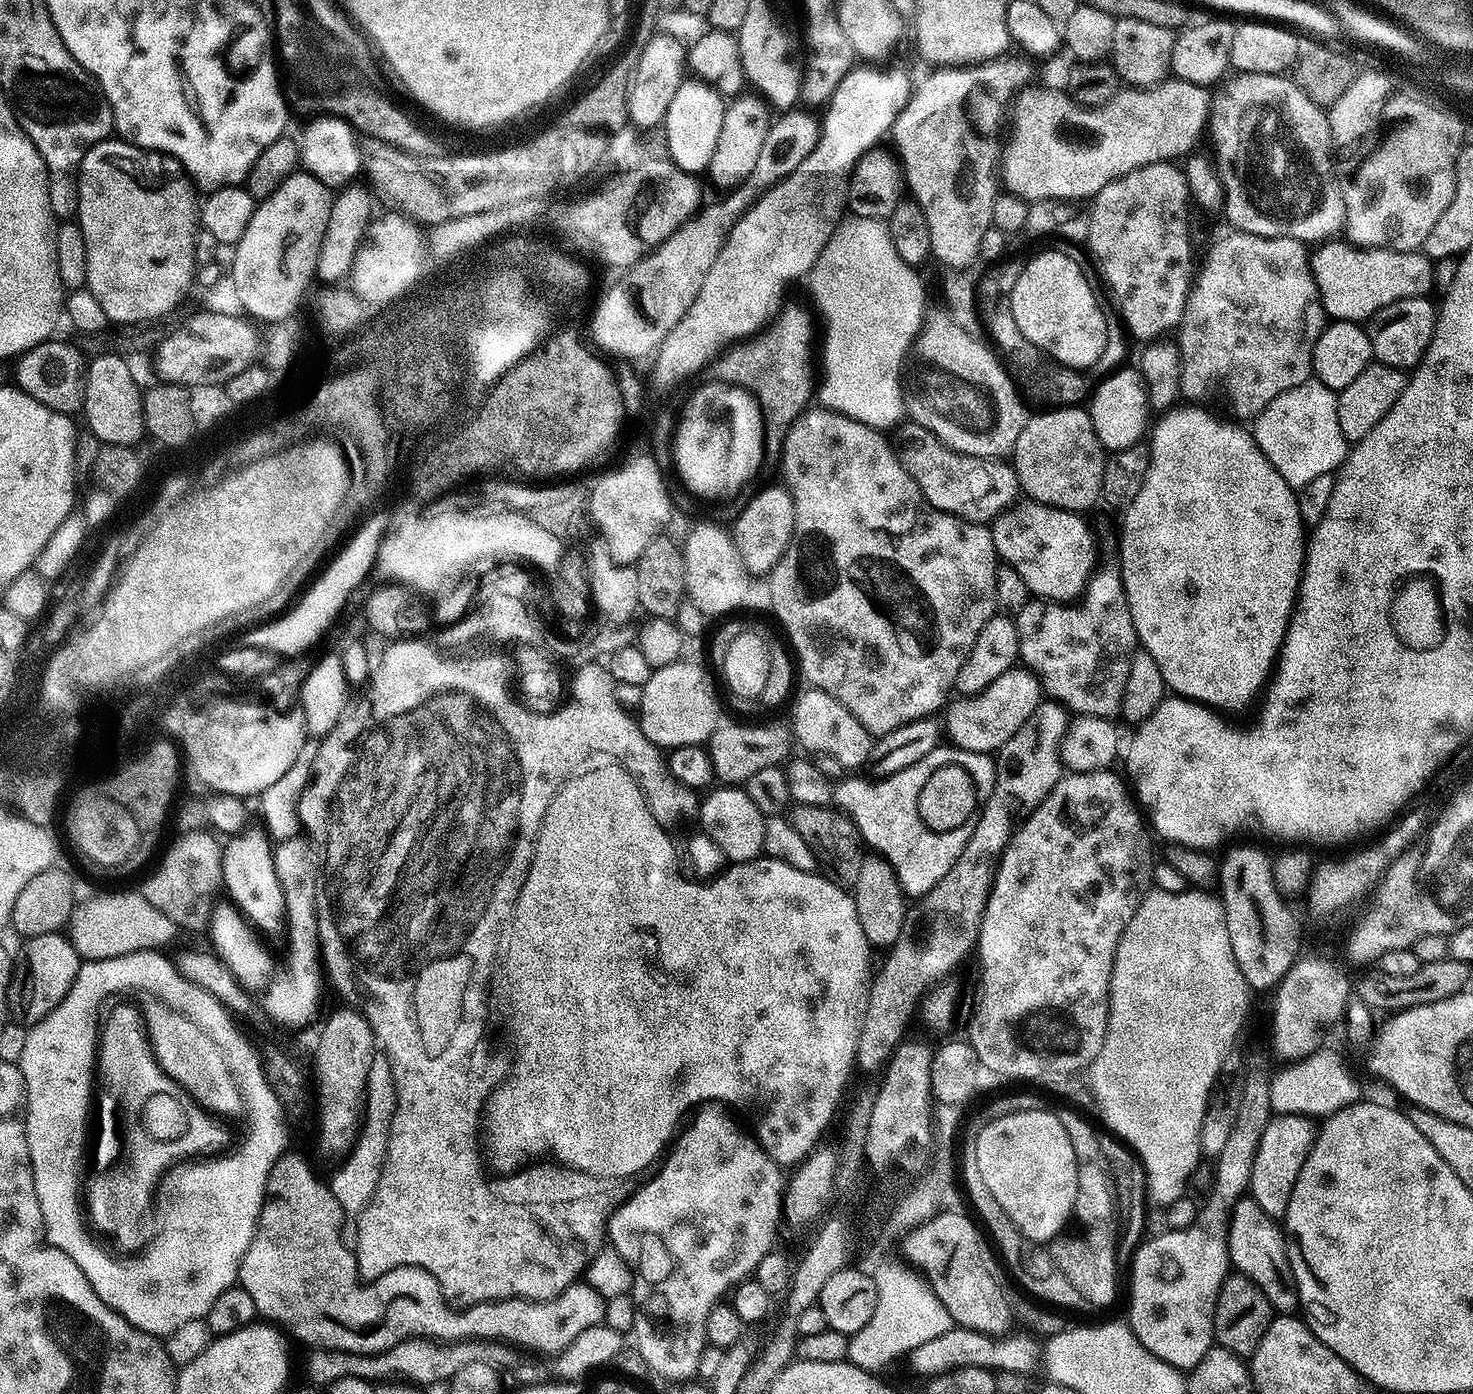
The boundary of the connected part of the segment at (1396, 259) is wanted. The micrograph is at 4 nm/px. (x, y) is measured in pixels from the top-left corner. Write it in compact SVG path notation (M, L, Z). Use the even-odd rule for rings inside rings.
M1340 238L1321 243L1317 248L1320 249L1310 256L1312 273L1320 291L1325 317L1332 320L1368 322L1394 302L1428 296L1433 291L1433 261L1423 251L1357 248Z

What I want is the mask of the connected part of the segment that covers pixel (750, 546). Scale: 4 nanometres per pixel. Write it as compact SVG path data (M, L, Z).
M779 487L780 488L762 489L761 492L741 510L740 517L736 520L736 525L730 528L730 535L736 544L740 561L744 564L744 570L753 577L760 575L763 577L765 574L771 573L772 567L780 561L792 537L792 531L794 530L794 502L792 501L792 496L788 493L787 487Z

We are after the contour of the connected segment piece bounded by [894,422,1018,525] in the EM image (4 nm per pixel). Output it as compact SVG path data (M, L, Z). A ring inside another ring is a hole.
M904 422L895 429L894 447L902 466L922 490L926 502L946 514L987 525L1006 508L1011 508L1018 496L1016 469L1011 463L996 458L967 456L947 448L933 432L920 424ZM897 431L897 432L896 432ZM1016 496L1016 497L1015 497Z

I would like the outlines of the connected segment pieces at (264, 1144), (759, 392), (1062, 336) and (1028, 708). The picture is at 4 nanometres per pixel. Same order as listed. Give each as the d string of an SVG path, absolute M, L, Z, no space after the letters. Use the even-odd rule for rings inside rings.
M149 950L149 951L147 951L147 952L131 952L131 953L130 953L130 954L122 954L122 955L121 955L121 956L119 956L119 957L118 957L118 958L106 958L106 959L105 959L105 960L90 960L90 961L87 961L87 962L84 962L84 963L81 963L81 965L80 965L80 969L79 969L79 970L78 970L78 974L77 974L77 975L76 975L76 977L75 977L75 978L74 978L74 982L73 982L73 983L72 983L72 985L71 985L71 986L70 986L70 990L66 990L66 998L62 998L62 1002L58 1002L58 1006L57 1006L57 1007L56 1007L56 1008L55 1008L55 1009L54 1009L54 1010L50 1010L50 1014L46 1014L46 1018L42 1018L42 1019L41 1019L41 1020L40 1020L40 1021L38 1021L38 1022L37 1022L37 1024L34 1024L34 1025L31 1025L31 1027L29 1027L29 1028L28 1028L28 1033L27 1033L27 1034L26 1034L26 1047L24 1047L24 1048L23 1048L23 1050L22 1050L22 1058L21 1058L21 1059L20 1059L20 1062L19 1062L19 1065L18 1065L18 1067L19 1067L19 1069L20 1069L20 1073L22 1073L22 1075L24 1075L24 1085L25 1085L25 1086L26 1086L26 1094L27 1094L27 1095L28 1095L28 1106L27 1106L27 1109L26 1109L26 1115L25 1115L25 1117L24 1117L24 1121L25 1121L25 1122L26 1122L26 1134L27 1134L27 1135L28 1135L28 1145L29 1145L29 1146L30 1146L30 1162L31 1162L31 1163L32 1163L32 1173L33 1173L33 1174L34 1174L34 1186L35 1186L35 1187L36 1187L36 1193L37 1193L37 1194L38 1194L38 1202L39 1202L39 1203L40 1203L40 1205L41 1205L41 1206L42 1206L42 1218L43 1218L43 1219L44 1219L44 1235L45 1235L45 1237L46 1237L46 1239L47 1239L47 1241L48 1241L48 1243L49 1243L49 1244L53 1244L53 1246L55 1246L55 1248L57 1248L57 1249L58 1249L58 1250L62 1250L62 1251L63 1251L63 1252L65 1252L65 1253L66 1253L66 1254L70 1254L70 1258L74 1258L74 1262L78 1262L78 1270L82 1270L82 1274L86 1274L86 1278L87 1278L87 1279L88 1279L88 1281L89 1281L89 1282L90 1282L90 1286L94 1286L94 1294L98 1294L98 1298L102 1298L102 1302L106 1302L106 1306L110 1306L110 1307L111 1307L111 1308L112 1308L112 1310L113 1310L113 1311L114 1311L114 1312L117 1312L117 1313L118 1313L118 1314L119 1314L119 1316L121 1316L121 1317L122 1317L122 1318L126 1318L126 1322L130 1322L130 1323L131 1323L131 1324L132 1324L132 1325L134 1325L134 1326L135 1326L135 1328L137 1328L137 1329L138 1329L138 1330L142 1330L142 1331L143 1331L143 1332L145 1332L145 1333L146 1333L146 1334L150 1334L150 1335L151 1335L151 1336L158 1336L158 1337L161 1337L161 1338L163 1338L163 1337L165 1337L165 1336L169 1336L169 1335L170 1335L170 1334L174 1334L174 1330L178 1330L178 1326L182 1326L182 1325L183 1325L183 1324L184 1324L184 1323L186 1323L186 1322L194 1322L194 1321L195 1321L195 1320L202 1320L202 1319L205 1319L205 1317L207 1317L207 1314L208 1314L208 1311L209 1311L209 1310L210 1310L210 1306L214 1306L214 1301L216 1301L216 1300L217 1300L217 1299L218 1299L218 1294L222 1294L222 1290L226 1290L226 1289L227 1289L227 1288L230 1288L230 1287L233 1287L233 1285L235 1285L235 1284L236 1284L236 1283L237 1283L237 1280L238 1280L238 1277L239 1277L239 1275L240 1275L240 1259L242 1259L242 1258L243 1258L243 1257L244 1257L244 1255L245 1255L245 1254L246 1254L246 1250L247 1250L247 1249L248 1249L248 1247L249 1247L249 1246L250 1246L250 1242L251 1242L251 1241L252 1241L252 1239L253 1239L253 1238L254 1238L254 1234L255 1234L255 1233L256 1233L256 1223L257 1223L257 1222L258 1222L258 1220L259 1220L259 1214L260 1214L260 1211L261 1211L261 1210L262 1210L262 1208L263 1208L263 1204L264 1204L264 1202L265 1202L265 1199L266 1199L266 1193L267 1193L267 1191L268 1191L268 1175L269 1175L269 1174L270 1174L270 1170L274 1170L274 1162L278 1162L278 1158L279 1158L279 1157L280 1157L280 1156L281 1156L281 1154L283 1154L283 1152L284 1152L284 1151L285 1151L285 1150L286 1150L286 1149L287 1149L287 1148L288 1148L288 1147L289 1147L289 1144L288 1144L288 1128L287 1128L287 1126L286 1126L286 1125L284 1125L284 1123L286 1123L286 1117L285 1117L285 1114L284 1114L284 1108L283 1108L283 1106L282 1106L282 1105L280 1105L280 1103L279 1103L279 1102L278 1102L278 1098L277 1098L277 1097L276 1097L276 1095L275 1095L275 1094L274 1094L274 1090L273 1090L273 1089L272 1089L272 1088L271 1088L271 1087L270 1087L270 1086L269 1086L269 1085L268 1085L268 1079L266 1079L266 1078L265 1078L265 1076L264 1076L264 1070L263 1070L263 1067L262 1067L262 1060L261 1060L261 1057L260 1057L260 1056L259 1056L259 1055L258 1055L258 1052L257 1052L257 1049L256 1049L256 1052L255 1052L255 1050L254 1050L254 1049L252 1049L252 1046L251 1046L251 1044L250 1044L250 1043L249 1043L249 1042L248 1042L248 1041L247 1041L247 1040L246 1040L246 1039L245 1039L245 1038L244 1038L244 1036L243 1036L243 1034L242 1034L242 1033L240 1033L240 1032L239 1032L239 1030L238 1030L238 1029L236 1029L236 1024L235 1024L235 1022L236 1022L236 1023L237 1023L237 1021L236 1021L236 1020L235 1020L235 1019L234 1019L234 1016L233 1016L233 1013L231 1013L231 1012L229 1012L229 1011L228 1011L228 1009L227 1009L227 1008L223 1008L223 1007L222 1007L222 1005L221 1005L221 1004L220 1004L220 1000L219 1000L219 999L218 999L218 998L214 998L214 994L206 994L206 990L201 990L201 988L200 988L200 987L199 987L199 986L194 986L194 982L186 982L186 978L182 978L182 977L181 977L181 976L180 976L180 972L179 972L179 970L178 970L178 969L176 969L176 965L175 965L175 963L173 963L173 961L172 961L172 960L171 960L171 959L169 959L169 957L168 957L168 960L167 960L167 958L166 958L166 957L164 957L164 955L165 955L165 953L164 953L164 952L163 952L163 951L160 951L160 950ZM107 996L120 996L120 997L116 997L116 998L131 998L131 999L132 999L132 1000L133 1000L133 1001L135 1001L135 1003L136 1003L136 1004L137 1004L137 1005L138 1005L138 1007L139 1007L139 1009L140 1009L140 1011L141 1011L141 1013L142 1013L142 1015L143 1015L143 1017L144 1017L144 1026L145 1026L145 1028L147 1028L147 1030L148 1030L148 1042L149 1042L149 1044L151 1044L151 1045L152 1045L152 1053L153 1053L153 1054L155 1054L155 1056L156 1056L156 1060L157 1060L157 1061L158 1061L158 1063L160 1063L160 1064L161 1064L161 1065L162 1065L162 1067L163 1067L163 1069L164 1069L164 1072L165 1072L165 1074L166 1074L166 1075L167 1075L167 1076L168 1076L168 1077L169 1077L169 1078L170 1078L170 1079L172 1079L172 1081L173 1081L173 1082L175 1082L175 1083L176 1083L176 1084L180 1084L180 1085L182 1085L182 1087L184 1087L184 1088L185 1088L185 1089L186 1089L186 1090L187 1090L187 1092L188 1092L188 1093L190 1093L190 1095L191 1095L191 1096L193 1096L193 1097L194 1097L194 1099L195 1099L195 1100L196 1100L196 1101L198 1101L198 1102L204 1102L204 1099L206 1099L206 1098L207 1098L207 1096L208 1096L208 1095L210 1095L210 1094L211 1094L211 1092L212 1092L212 1091L214 1091L214 1090L215 1090L215 1088L216 1088L216 1084L215 1084L215 1080L216 1080L216 1076L215 1076L215 1074L214 1074L214 1073L212 1073L212 1072L211 1072L211 1068L213 1068L213 1070L214 1070L214 1071L216 1071L216 1072L221 1072L221 1074L222 1074L222 1075L224 1075L224 1076L228 1076L228 1080L229 1080L229 1084L228 1084L228 1092L227 1092L227 1090L226 1090L226 1089L224 1089L224 1088L220 1088L220 1089L218 1089L218 1090L217 1090L217 1092L216 1092L216 1096L212 1096L212 1097L210 1097L210 1098L209 1098L209 1100L208 1100L208 1104L207 1104L207 1103L206 1103L206 1108L207 1108L207 1111L209 1111L209 1112L211 1112L211 1113L213 1113L213 1114L221 1114L221 1113L220 1113L220 1112L229 1112L229 1114L230 1114L230 1115L232 1115L232 1116L237 1116L237 1118L238 1118L238 1119L240 1119L240 1120L244 1120L244 1124L245 1124L245 1126L246 1126L246 1127L248 1127L248 1133L246 1133L246 1134L245 1134L245 1136L244 1136L244 1141L242 1141L242 1142L241 1142L241 1144L240 1144L240 1149L238 1149L238 1150L237 1150L237 1152L232 1152L232 1151L229 1151L229 1152L228 1152L228 1153L227 1153L227 1154L220 1154L220 1155L217 1155L217 1156L216 1156L216 1157L215 1157L215 1158L196 1158L196 1159L193 1159L193 1160L192 1160L192 1161L191 1161L191 1162L181 1162L181 1163L178 1163L178 1164L174 1164L174 1165L172 1165L172 1167L171 1167L171 1168L169 1168L169 1169L168 1169L168 1171L167 1171L167 1172L165 1172L165 1173L164 1173L164 1175L163 1175L163 1176L161 1176L161 1178L160 1178L160 1183L159 1183L159 1184L157 1184L157 1185L156 1185L156 1195L155 1195L155 1196L157 1196L157 1197L158 1197L158 1198L159 1198L159 1199L160 1199L160 1220L164 1220L164 1232L160 1232L160 1240L156 1240L156 1244L152 1244L152 1252L148 1252L148 1256L144 1256L144 1260L140 1260L140 1264L112 1264L112 1260L104 1260L104 1256L100 1256L100 1252L96 1252L96 1248L92 1248L92 1244L88 1244L88 1236L84 1236L84 1232L80 1232L80 1216L81 1216L81 1215L82 1215L82 1180L81 1180L81 1184L80 1184L80 1167L82 1167L82 1166L83 1166L83 1164L84 1164L84 1139L86 1139L86 1138L87 1138L87 1136L88 1136L88 1107L90 1107L90 1106L91 1106L91 1104L92 1104L92 1107L93 1107L93 1104L94 1104L94 1073L95 1073L95 1072L96 1072L96 1057L97 1057L97 1055L98 1055L98 1021L99 1021L99 1020L100 1020L100 1019L101 1019L101 1016L102 1016L102 1009L103 1009L103 1008L104 1008L104 1007L105 1007L105 1004L104 1004L104 999L106 999L106 998L107 998Z
M785 303L774 319L763 330L746 340L733 343L720 352L711 361L710 371L717 381L726 384L737 384L756 397L760 404L760 412L764 416L764 437L767 441L783 442L786 434L790 434L792 424L813 403L814 389L818 384L818 372L812 369L812 316L811 311L804 312L800 304Z
M1040 252L1033 260L1024 260L1018 282L1014 282L1014 294L1010 298L1010 306L1014 310L1014 319L1018 322L1018 330L1059 364L1068 368L1087 370L1095 366L1098 358L1106 350L1108 341L1109 317L1104 317L1104 308L1092 289L1086 273L1080 269L1080 264L1072 256L1064 252Z
M1017 666L1002 674L1002 678L994 678L986 690L973 696L960 696L947 705L948 717L942 720L943 727L953 745L967 752L995 753L1034 714L1034 710L1042 703L1040 680L1027 668Z

